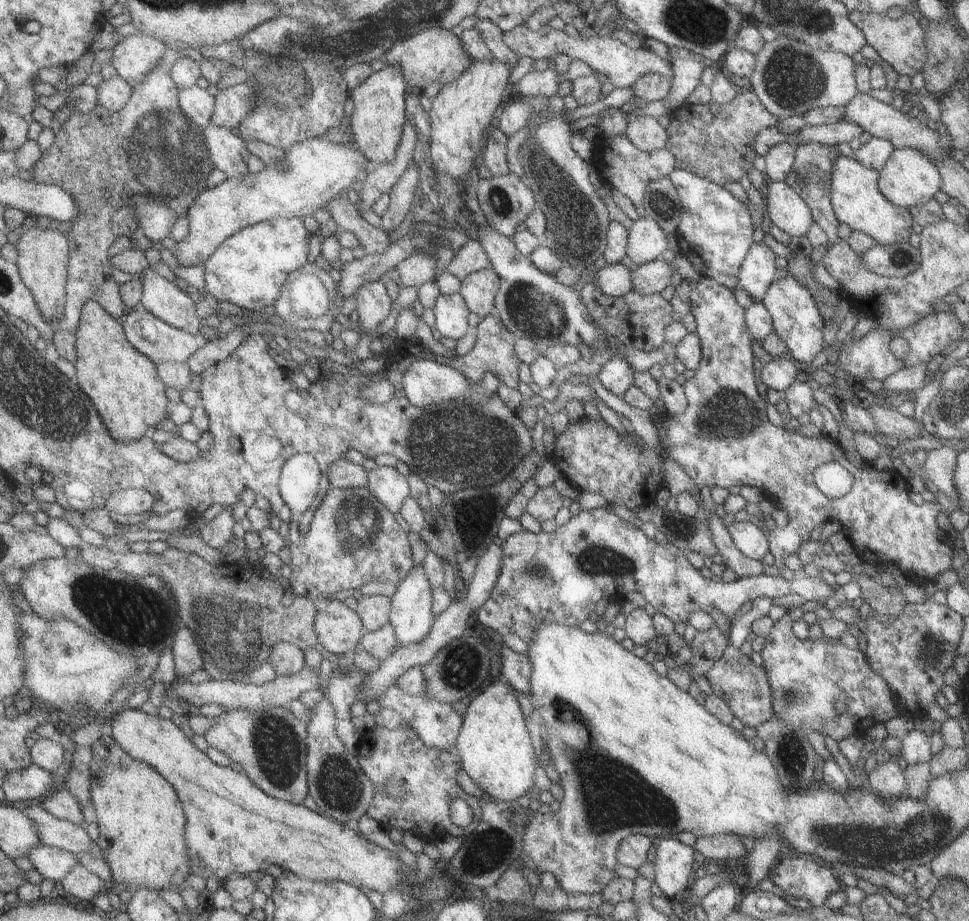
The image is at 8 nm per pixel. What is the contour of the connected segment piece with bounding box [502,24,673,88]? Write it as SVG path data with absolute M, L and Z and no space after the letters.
M525 24L516 26L513 30L504 31L502 36L504 44L510 48L516 56L526 56L536 61L537 59L564 54L573 60L581 60L586 63L598 75L608 77L608 81L615 88L630 88L636 80L639 80L646 74L660 74L672 82L672 66L666 60L663 60L653 50L642 47L641 44L631 48L608 36L596 36L589 38L573 38L567 36L563 31L558 31L543 25L540 30L533 32Z

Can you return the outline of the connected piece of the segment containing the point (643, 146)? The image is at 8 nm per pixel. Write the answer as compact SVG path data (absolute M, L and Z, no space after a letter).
M646 115L627 122L624 133L636 148L647 152L664 149L669 138L667 130L662 128L657 118Z

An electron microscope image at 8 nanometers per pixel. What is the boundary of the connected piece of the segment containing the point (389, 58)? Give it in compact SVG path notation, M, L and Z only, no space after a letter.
M428 28L420 34L406 36L404 40L398 40L384 59L386 63L402 66L410 87L418 91L432 86L434 82L446 86L446 84L458 80L472 66L472 60L472 56L464 50L460 36L440 28Z

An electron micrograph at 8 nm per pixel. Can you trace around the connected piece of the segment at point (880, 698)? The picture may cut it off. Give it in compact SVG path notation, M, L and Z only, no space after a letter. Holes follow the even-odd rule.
M786 613L780 620L775 622L774 626L772 626L772 630L766 634L766 642L764 642L764 648L760 651L760 655L762 656L763 663L762 668L765 669L766 676L768 678L769 686L772 690L772 710L774 710L774 716L782 722L782 724L786 724L786 726L794 726L794 728L802 728L804 732L806 732L806 736L808 734L816 731L819 732L826 738L827 736L830 736L830 739L834 739L837 742L842 741L844 738L850 737L851 735L856 734L857 730L860 730L862 728L862 732L868 728L868 726L874 727L880 723L885 724L888 722L888 720L891 720L892 718L895 718L898 716L898 708L896 708L896 702L894 702L894 696L892 696L892 690L888 688L888 684L884 684L884 680L876 674L876 672L872 672L872 668L868 666L868 662L866 662L866 658L861 651L861 649L852 649L848 646L845 646L840 642L839 640L833 640L833 639L826 639L826 638L820 638L820 640L799 640L796 638L793 632L793 625L794 620L790 618L788 613ZM841 701L846 706L846 713L838 714L836 713L836 709L834 708L834 705L836 702Z

